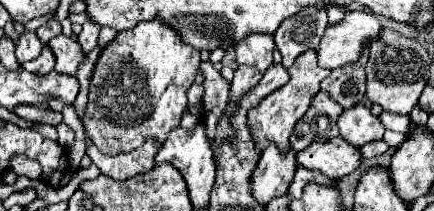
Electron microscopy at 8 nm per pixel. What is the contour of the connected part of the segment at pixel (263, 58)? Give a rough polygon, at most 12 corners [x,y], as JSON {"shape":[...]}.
{"shape":[[249,34],[237,62],[265,72],[273,64],[273,34]]}

